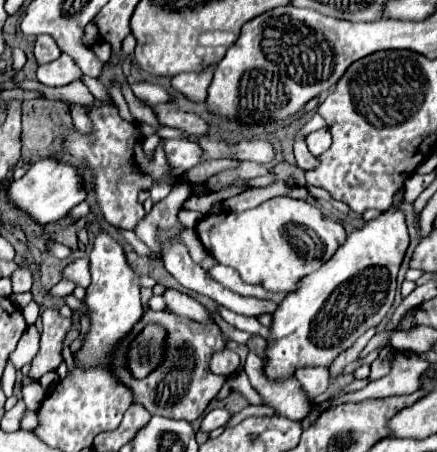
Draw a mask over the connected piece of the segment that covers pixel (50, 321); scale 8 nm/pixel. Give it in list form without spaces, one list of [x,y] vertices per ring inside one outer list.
[[[44,310],[42,314],[44,330],[42,330],[42,340],[40,340],[40,352],[32,360],[30,376],[40,378],[42,374],[54,370],[62,362],[62,342],[66,332],[72,326],[70,318],[62,318],[58,310]]]

